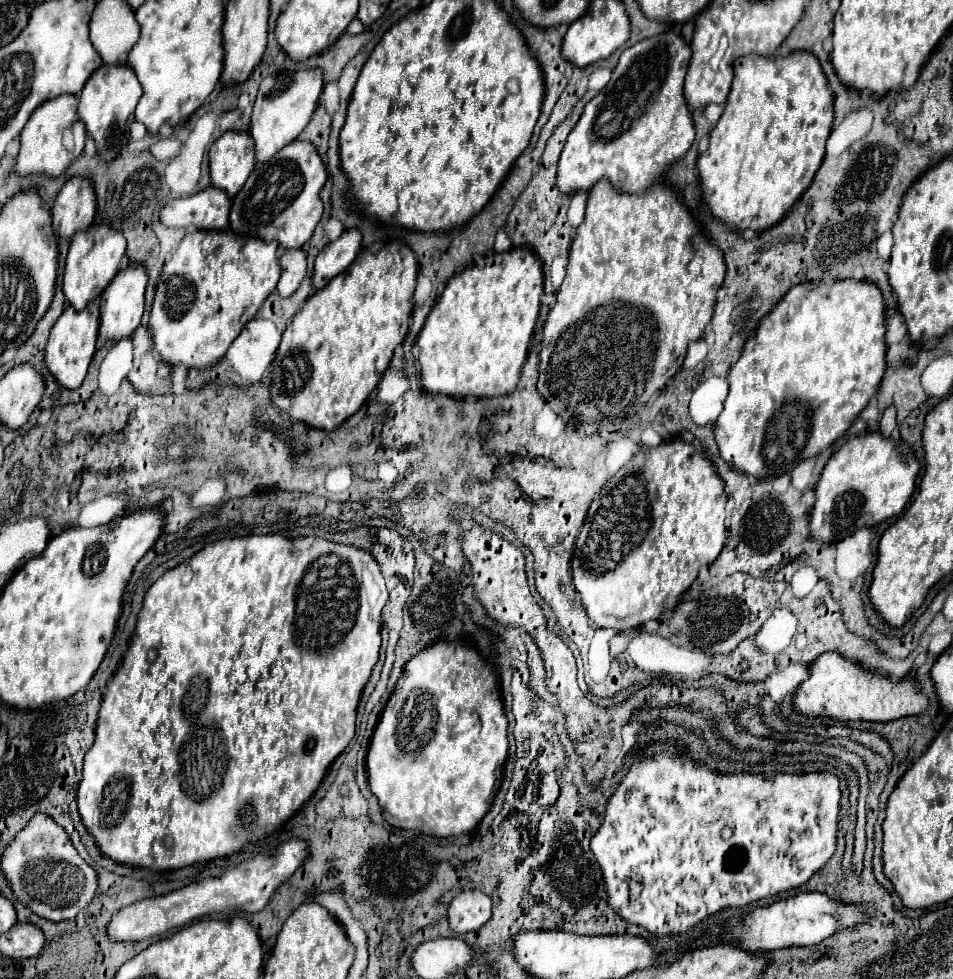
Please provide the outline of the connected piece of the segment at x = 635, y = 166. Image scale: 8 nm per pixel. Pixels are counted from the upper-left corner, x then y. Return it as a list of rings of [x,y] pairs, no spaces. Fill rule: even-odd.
[[[665,32],[655,38],[647,38],[637,42],[635,46],[627,48],[619,64],[613,70],[609,84],[585,106],[585,112],[577,126],[567,136],[565,148],[559,158],[557,170],[557,186],[561,192],[577,192],[589,190],[597,180],[609,178],[611,184],[623,192],[645,192],[663,172],[669,168],[671,162],[683,156],[689,150],[695,128],[693,128],[693,112],[683,96],[683,80],[689,66],[691,48],[683,40],[683,36]]]

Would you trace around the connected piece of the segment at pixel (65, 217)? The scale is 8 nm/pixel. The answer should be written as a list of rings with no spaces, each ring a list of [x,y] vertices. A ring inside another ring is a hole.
[[[73,176],[59,190],[53,214],[53,230],[59,238],[71,238],[77,230],[85,230],[93,224],[97,212],[97,198],[91,180]]]

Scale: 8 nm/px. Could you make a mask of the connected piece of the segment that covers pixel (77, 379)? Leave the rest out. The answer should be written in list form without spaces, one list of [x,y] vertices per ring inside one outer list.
[[[95,300],[89,302],[81,312],[67,306],[59,316],[59,320],[55,322],[55,326],[51,328],[51,336],[45,348],[47,368],[51,374],[55,374],[55,380],[63,388],[79,388],[81,382],[85,380],[89,362],[95,354],[97,334],[99,334],[99,304]]]

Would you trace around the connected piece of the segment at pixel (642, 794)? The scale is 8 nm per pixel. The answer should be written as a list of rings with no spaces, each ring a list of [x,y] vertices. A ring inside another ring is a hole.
[[[677,740],[645,742],[639,750],[635,750],[633,764],[631,764],[629,772],[623,776],[623,780],[619,782],[613,796],[607,800],[607,810],[605,810],[603,822],[591,838],[591,850],[597,858],[599,870],[603,874],[607,906],[611,910],[615,910],[615,914],[621,920],[625,920],[627,924],[637,924],[637,926],[645,928],[649,934],[653,934],[655,938],[671,938],[671,936],[687,934],[695,924],[699,924],[707,916],[713,916],[727,908],[741,908],[745,904],[763,900],[767,896],[777,896],[791,888],[799,888],[815,872],[825,868],[829,858],[835,854],[837,826],[839,826],[839,800],[841,800],[839,778],[829,772],[811,772],[811,774],[783,774],[783,772],[773,774],[771,772],[771,776],[743,774],[743,772],[727,774],[727,772],[715,772],[715,770],[701,766],[701,762],[695,760],[685,748],[679,748]],[[725,828],[731,832],[729,838],[723,838]]]

